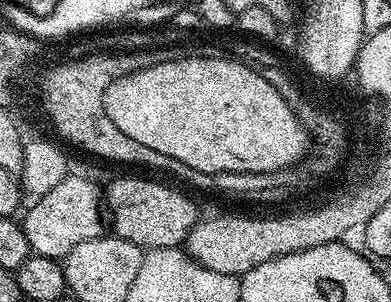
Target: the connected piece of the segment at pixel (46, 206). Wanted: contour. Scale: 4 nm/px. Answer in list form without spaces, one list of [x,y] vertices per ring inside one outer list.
[[[70,173],[50,193],[39,196],[28,212],[23,212],[22,226],[30,241],[33,252],[51,259],[63,260],[64,256],[82,241],[96,239],[102,234],[100,211],[102,215],[102,191],[88,179],[76,173]]]

